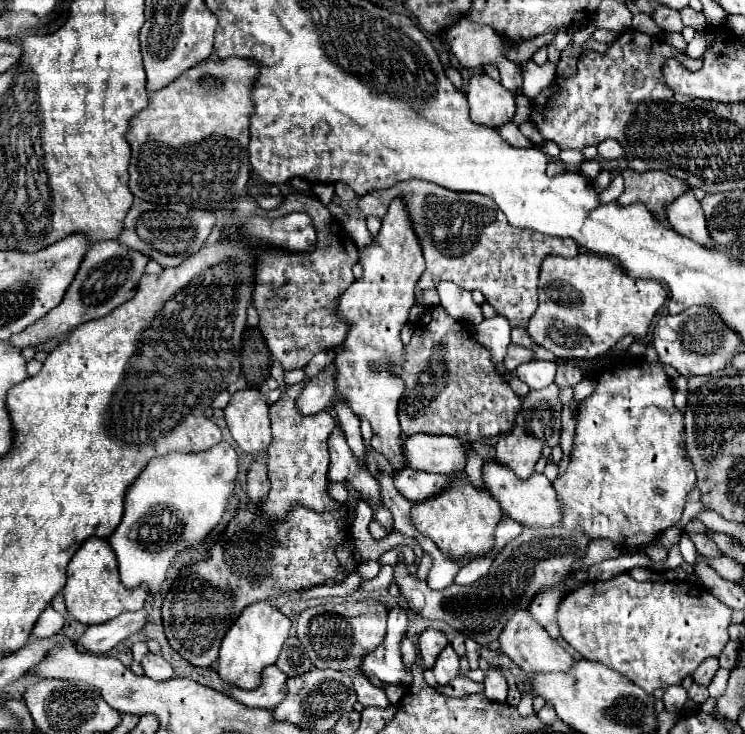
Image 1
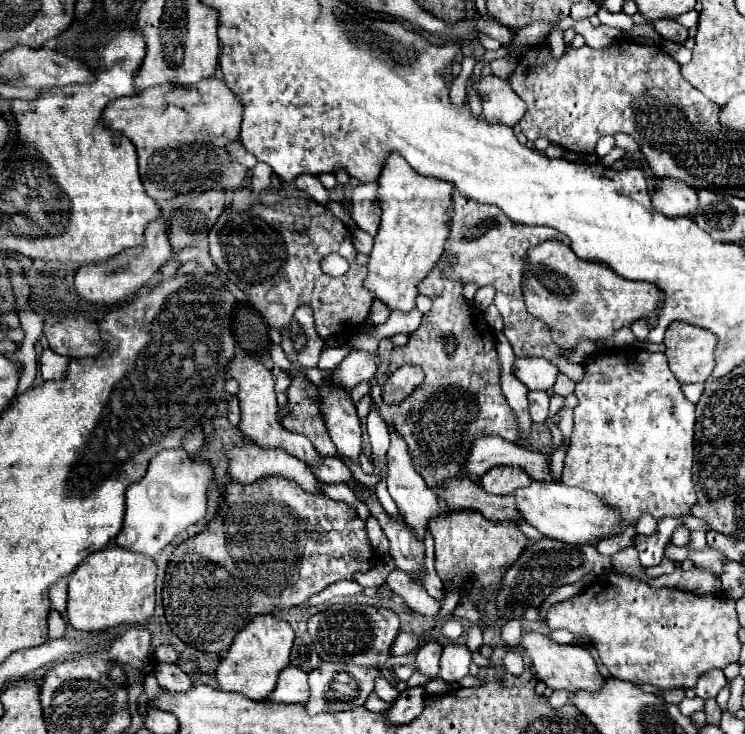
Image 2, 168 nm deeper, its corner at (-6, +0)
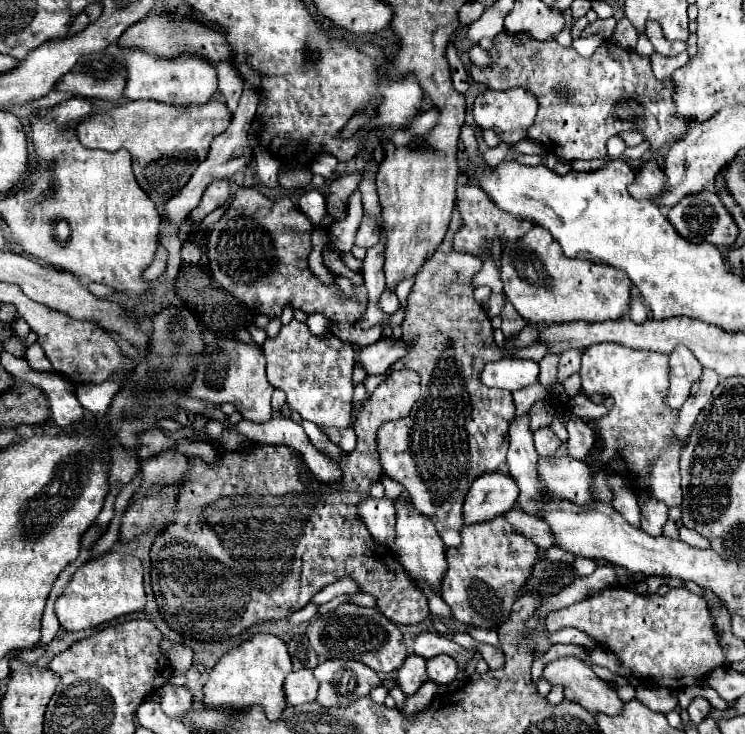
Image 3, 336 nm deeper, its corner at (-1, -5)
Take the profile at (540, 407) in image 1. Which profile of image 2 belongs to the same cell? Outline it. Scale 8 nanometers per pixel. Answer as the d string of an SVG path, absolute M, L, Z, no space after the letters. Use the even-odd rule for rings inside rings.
M495 466L481 476L481 486L489 494L513 494L513 490L529 486L531 476L519 466Z

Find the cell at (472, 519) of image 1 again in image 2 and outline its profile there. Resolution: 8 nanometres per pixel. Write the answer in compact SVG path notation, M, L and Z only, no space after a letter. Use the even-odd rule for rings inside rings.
M477 510L443 512L429 520L429 530L435 538L435 570L447 590L463 590L471 580L479 580L483 590L497 590L499 570L515 562L527 542L515 522L495 522Z

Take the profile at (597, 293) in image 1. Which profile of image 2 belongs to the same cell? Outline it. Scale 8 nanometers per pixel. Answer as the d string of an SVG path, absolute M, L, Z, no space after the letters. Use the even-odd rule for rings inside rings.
M559 240L541 242L529 250L523 296L529 314L545 322L553 342L561 348L575 348L581 338L591 342L607 340L619 328L649 318L661 302L661 290L655 284L627 280L609 266L581 260Z

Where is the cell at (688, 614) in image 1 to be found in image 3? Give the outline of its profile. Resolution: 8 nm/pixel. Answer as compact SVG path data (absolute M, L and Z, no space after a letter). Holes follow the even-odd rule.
M626 587L606 589L570 607L550 611L546 627L550 633L564 627L584 631L594 637L598 645L616 653L620 663L630 667L640 679L670 689L694 685L712 669L726 663L706 601L688 589L670 589L664 597L638 595Z

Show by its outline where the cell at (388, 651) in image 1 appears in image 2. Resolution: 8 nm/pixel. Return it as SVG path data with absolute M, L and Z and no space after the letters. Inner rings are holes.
M399 632L393 646L391 646L391 656L405 656L405 654L413 652L417 646L419 646L419 640L415 634Z

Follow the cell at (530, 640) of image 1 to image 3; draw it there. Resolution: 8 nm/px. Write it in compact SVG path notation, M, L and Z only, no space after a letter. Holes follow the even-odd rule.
M564 657L546 665L544 677L550 685L562 685L566 699L582 705L592 715L622 713L624 703L618 699L616 689L576 657Z

